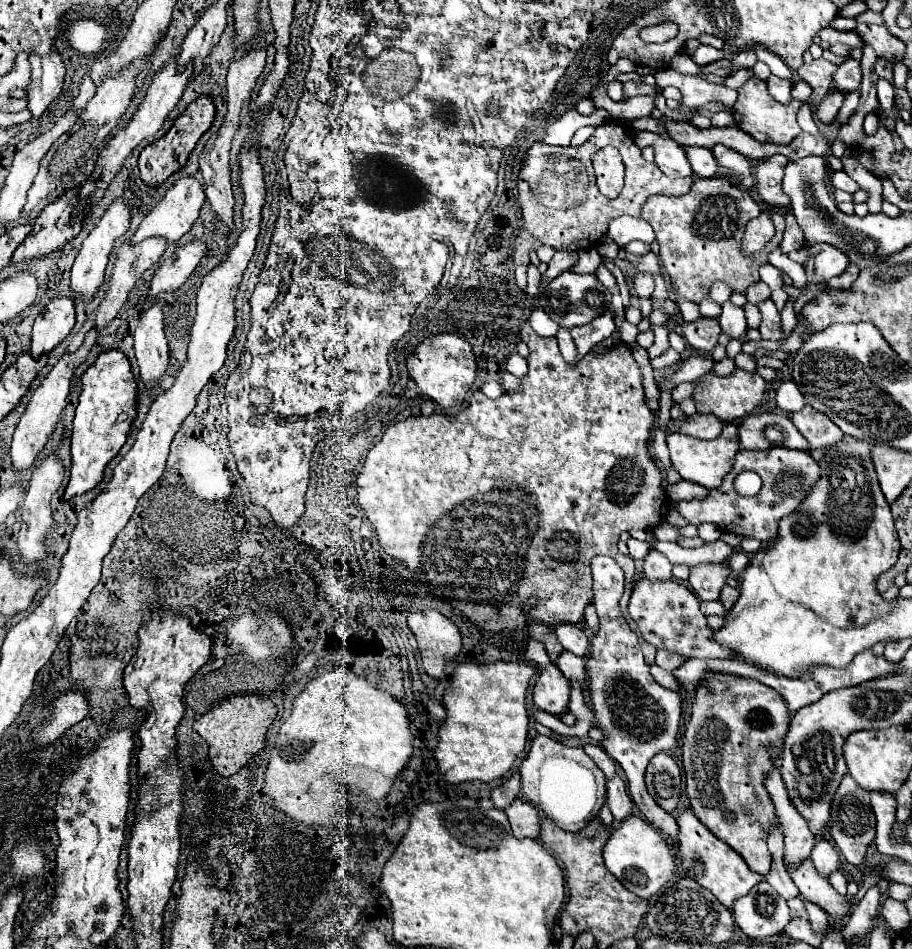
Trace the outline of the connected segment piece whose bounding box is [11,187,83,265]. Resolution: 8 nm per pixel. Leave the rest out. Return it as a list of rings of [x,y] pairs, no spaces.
[[[77,187],[69,189],[55,203],[47,205],[41,215],[35,219],[31,233],[25,241],[15,249],[11,263],[23,263],[31,259],[47,257],[53,251],[63,249],[69,241],[73,241],[81,233],[81,219],[73,217],[73,207],[77,203]]]

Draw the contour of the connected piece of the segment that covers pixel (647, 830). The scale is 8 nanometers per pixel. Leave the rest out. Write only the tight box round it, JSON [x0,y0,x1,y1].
[603,815,675,899]

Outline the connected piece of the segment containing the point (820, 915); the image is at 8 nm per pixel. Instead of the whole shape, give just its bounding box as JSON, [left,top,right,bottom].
[803,899,829,931]

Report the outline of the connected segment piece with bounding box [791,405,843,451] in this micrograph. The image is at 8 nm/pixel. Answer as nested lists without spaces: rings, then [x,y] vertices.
[[[805,405],[801,411],[793,413],[791,421],[799,429],[799,433],[809,441],[811,451],[819,447],[831,447],[835,445],[835,441],[843,439],[839,427],[829,417],[823,417],[823,413],[811,409],[811,405]]]

